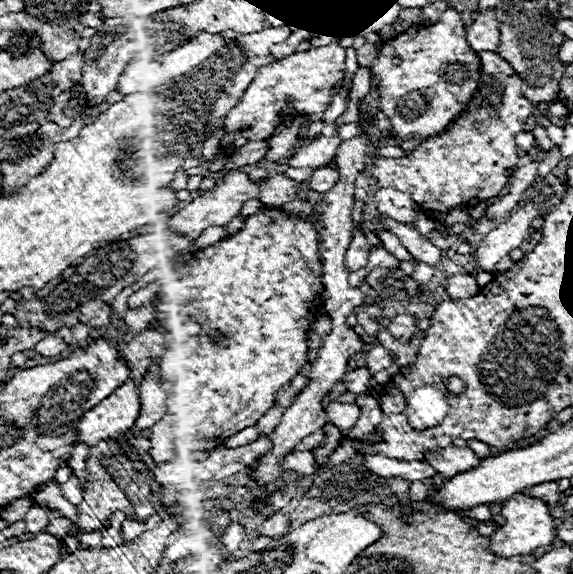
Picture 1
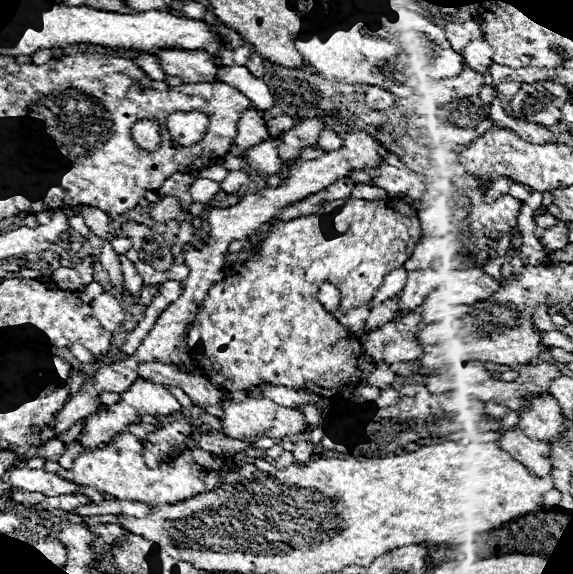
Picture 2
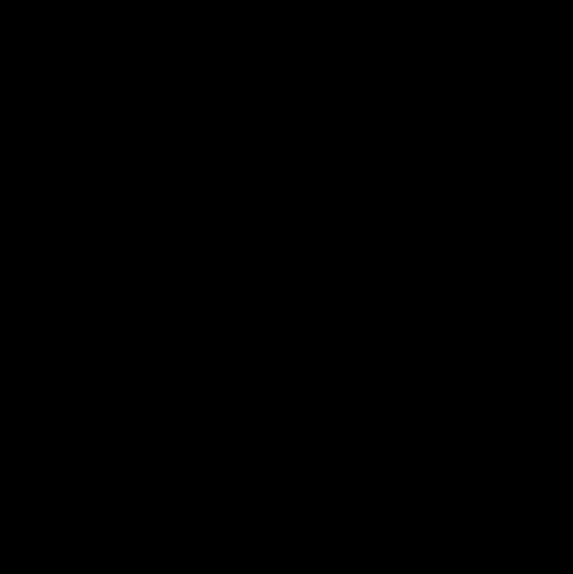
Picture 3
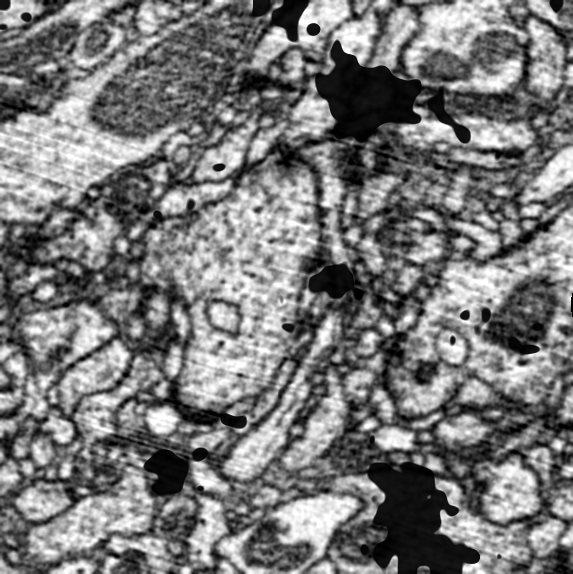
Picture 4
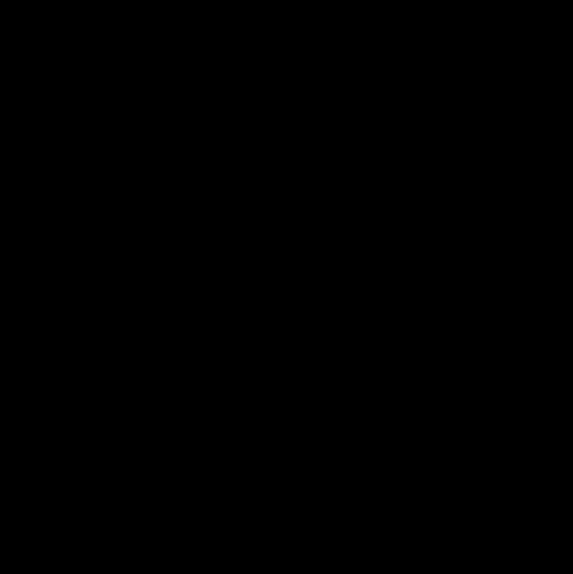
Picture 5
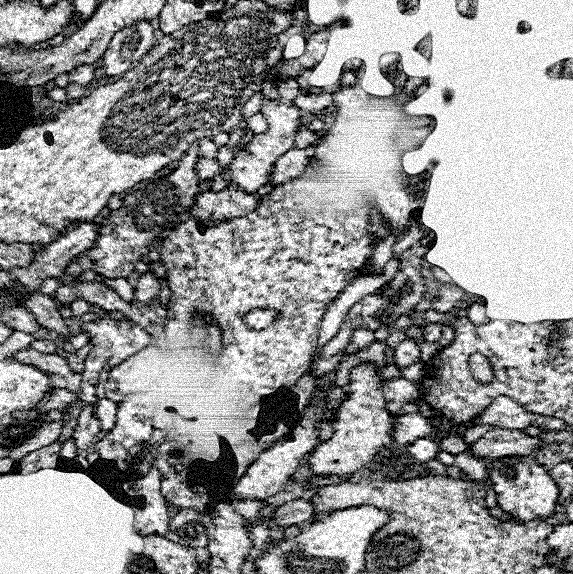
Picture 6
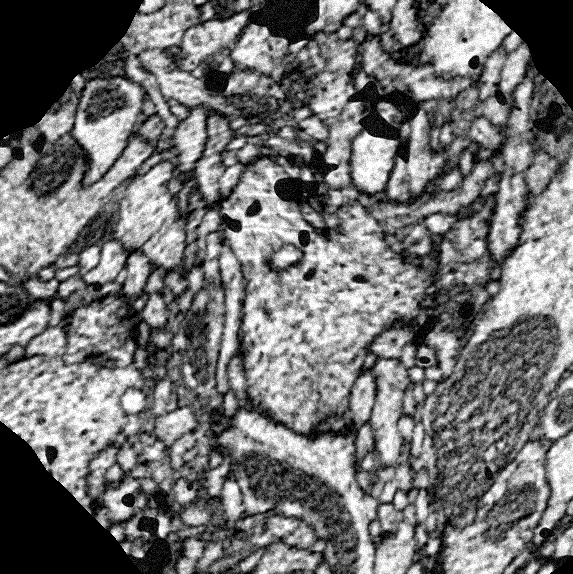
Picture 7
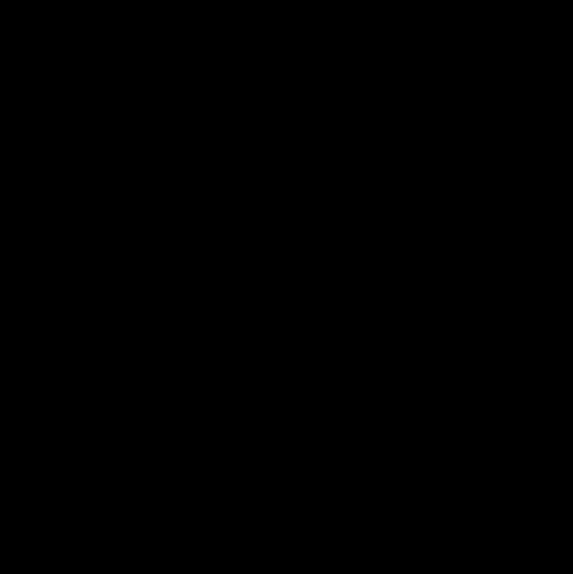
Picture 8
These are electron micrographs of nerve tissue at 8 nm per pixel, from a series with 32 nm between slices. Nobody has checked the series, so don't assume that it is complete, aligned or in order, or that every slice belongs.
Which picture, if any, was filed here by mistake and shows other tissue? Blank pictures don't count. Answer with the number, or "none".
none

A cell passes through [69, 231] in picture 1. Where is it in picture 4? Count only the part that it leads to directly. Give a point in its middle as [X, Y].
[21, 169]

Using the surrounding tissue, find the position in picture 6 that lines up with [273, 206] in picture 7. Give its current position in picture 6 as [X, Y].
[246, 363]

